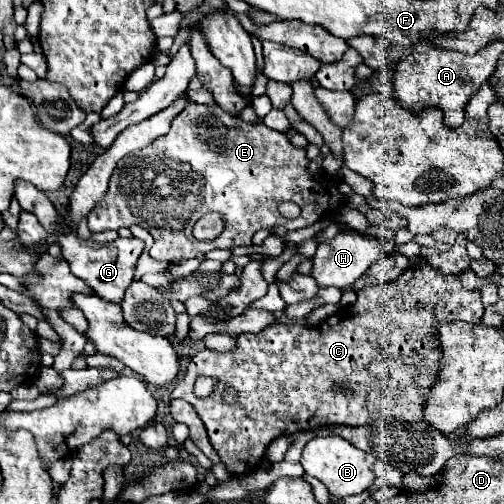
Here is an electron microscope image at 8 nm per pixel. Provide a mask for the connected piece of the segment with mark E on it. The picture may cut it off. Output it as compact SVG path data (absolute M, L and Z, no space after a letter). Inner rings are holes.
M191 102L175 120L171 130L165 136L159 136L153 144L147 148L131 154L133 160L125 160L125 170L115 170L119 174L113 174L113 190L109 190L107 200L101 202L91 210L87 216L87 226L91 232L103 232L103 230L119 230L121 226L131 226L139 224L151 232L155 238L151 246L151 258L161 260L161 262L181 262L187 258L197 258L199 254L207 254L213 249L230 249L231 246L249 246L251 238L257 230L261 228L273 228L273 226L283 226L287 230L297 230L315 224L323 214L331 214L339 206L351 206L365 214L371 224L379 224L391 230L399 230L407 226L407 220L387 212L387 210L377 210L369 206L361 196L353 194L349 198L344 195L351 195L352 188L341 181L337 192L337 184L333 180L327 180L327 184L315 182L307 174L307 156L303 148L295 148L283 132L271 130L265 124L249 124L241 120L239 116L233 116L229 112L217 114L219 106L201 106ZM291 200L301 208L301 216L295 220L287 220L281 216L277 210L279 202ZM207 212L219 212L223 214L225 228L221 235L214 240L197 240L193 236L193 226L197 218L201 218Z

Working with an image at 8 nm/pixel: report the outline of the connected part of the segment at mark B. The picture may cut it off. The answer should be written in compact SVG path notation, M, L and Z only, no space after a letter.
M327 434L327 436L313 438L303 448L301 464L303 464L303 468L305 468L305 472L309 476L319 478L329 488L331 496L345 498L345 496L361 494L363 490L367 490L373 484L373 480L375 480L373 466L377 464L377 458L373 454L369 454L369 452L359 450L349 440L345 440L345 438L337 436L337 434Z

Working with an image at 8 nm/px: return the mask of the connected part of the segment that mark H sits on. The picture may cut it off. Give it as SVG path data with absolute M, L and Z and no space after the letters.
M339 230L337 236L333 236L331 240L319 244L315 258L313 258L313 278L317 280L317 284L321 288L325 286L337 286L337 288L351 288L367 268L371 268L379 258L383 256L381 252L381 240L377 238L369 238L369 236L361 236L355 230Z

